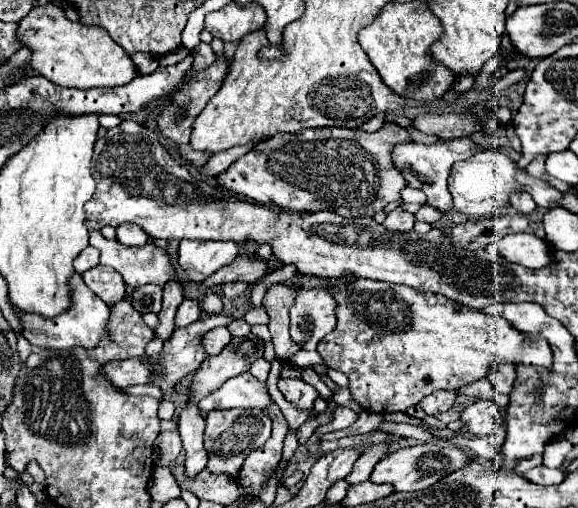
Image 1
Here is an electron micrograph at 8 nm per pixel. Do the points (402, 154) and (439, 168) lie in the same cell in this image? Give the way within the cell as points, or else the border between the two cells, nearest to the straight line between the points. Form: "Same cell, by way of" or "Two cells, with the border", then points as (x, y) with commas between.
Same cell, by way of (429, 155)

